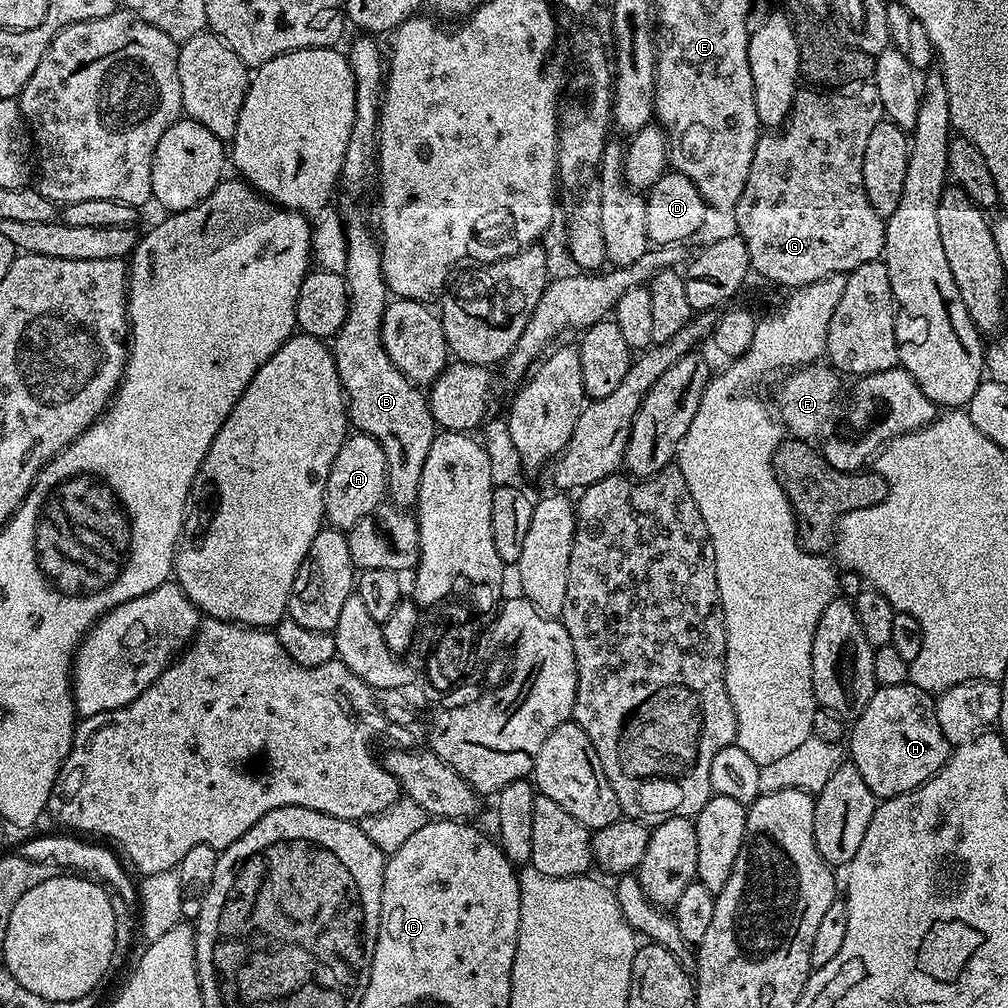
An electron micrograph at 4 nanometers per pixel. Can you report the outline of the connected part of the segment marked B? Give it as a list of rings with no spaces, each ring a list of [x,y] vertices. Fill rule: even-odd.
[[[360,34],[357,37],[346,48],[350,70],[354,74],[356,113],[338,188],[341,195],[338,214],[348,243],[346,266],[342,273],[344,281],[348,283],[348,314],[330,347],[338,378],[344,387],[351,427],[374,438],[378,446],[382,446],[388,475],[387,499],[397,508],[408,510],[418,498],[422,466],[426,466],[426,454],[430,454],[430,446],[436,441],[438,429],[427,395],[391,361],[383,345],[383,316],[390,303],[390,293],[380,265],[378,236],[373,225],[372,228],[368,225],[368,210],[360,201],[360,196],[367,192],[378,168],[378,125],[386,82],[386,56],[380,53],[371,35]]]

